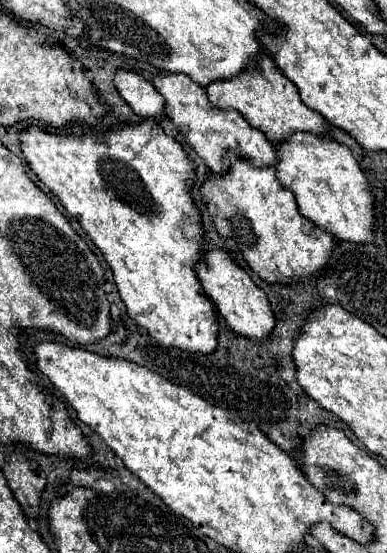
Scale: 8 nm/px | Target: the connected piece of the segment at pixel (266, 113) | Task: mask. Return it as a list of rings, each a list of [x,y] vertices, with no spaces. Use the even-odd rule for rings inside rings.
[[[262,54],[256,62],[256,66],[240,72],[232,80],[218,80],[206,86],[208,100],[216,108],[234,108],[244,114],[244,118],[264,132],[266,140],[270,144],[278,144],[288,140],[294,132],[310,132],[324,136],[330,132],[330,124],[314,110],[302,104],[298,96],[298,88],[284,78],[284,74],[274,66],[274,60],[266,54]]]

